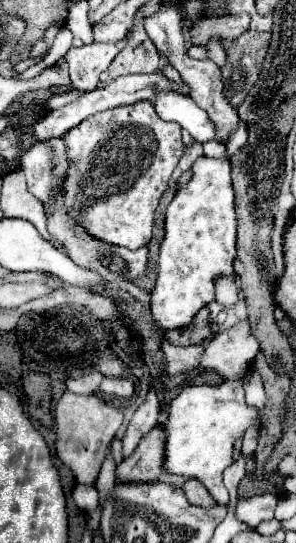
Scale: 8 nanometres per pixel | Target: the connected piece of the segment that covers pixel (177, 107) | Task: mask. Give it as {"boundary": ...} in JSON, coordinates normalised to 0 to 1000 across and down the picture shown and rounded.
{"boundary":[[[527,166],[520,199],[547,221],[608,228],[662,262],[689,265],[696,258],[723,258],[723,228],[649,180],[568,166]]]}

